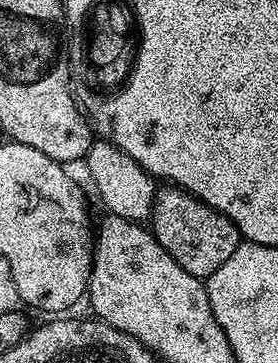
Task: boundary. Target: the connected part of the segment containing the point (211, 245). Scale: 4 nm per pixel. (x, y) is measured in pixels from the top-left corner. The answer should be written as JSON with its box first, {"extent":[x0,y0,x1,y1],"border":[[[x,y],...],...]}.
{"extent":[148,185,243,280],"border":[[[173,185],[166,187],[157,192],[154,196],[154,210],[150,213],[148,220],[149,226],[154,232],[156,241],[160,241],[160,245],[164,245],[164,249],[173,257],[181,267],[188,269],[188,273],[192,273],[200,280],[205,280],[206,275],[210,277],[217,276],[220,265],[224,265],[224,261],[228,261],[228,257],[232,257],[232,253],[236,253],[239,243],[243,242],[238,227],[226,215],[222,215],[216,209],[212,209],[207,203],[201,203],[195,195],[190,195],[187,191],[181,190]]]}

